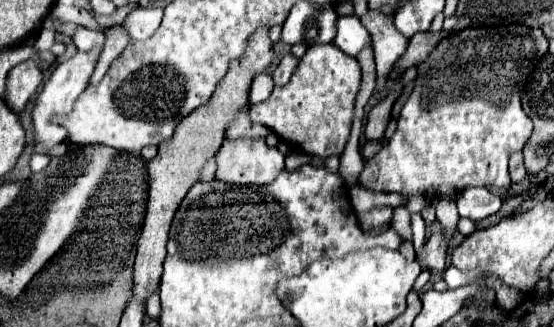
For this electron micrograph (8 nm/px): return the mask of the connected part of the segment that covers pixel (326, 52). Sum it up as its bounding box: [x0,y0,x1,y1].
[250,43,360,157]

